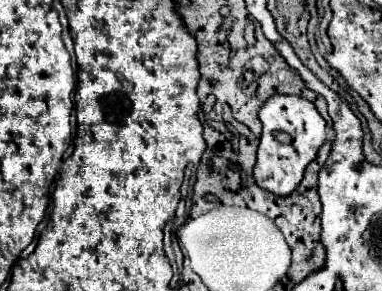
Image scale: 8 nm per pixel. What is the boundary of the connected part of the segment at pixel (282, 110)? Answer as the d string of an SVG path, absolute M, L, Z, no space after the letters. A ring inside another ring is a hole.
M294 95L270 97L262 105L258 117L262 121L262 137L258 145L258 161L254 165L254 181L258 187L274 195L280 195L280 197L292 195L304 177L306 165L314 161L318 149L326 141L326 121L320 117L312 101L304 97L294 97ZM272 131L286 131L292 137L292 143L280 145L272 137Z

